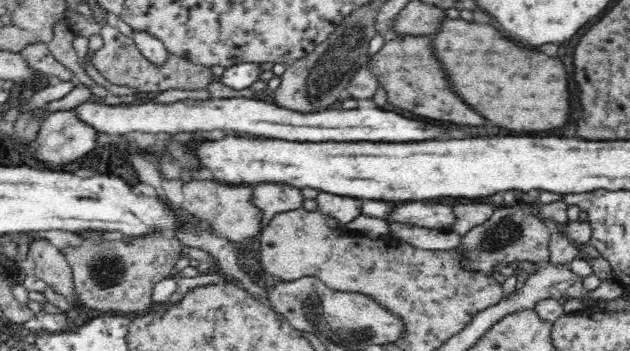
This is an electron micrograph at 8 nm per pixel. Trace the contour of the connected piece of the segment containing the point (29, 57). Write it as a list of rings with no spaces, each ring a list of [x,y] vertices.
[[[36,42],[24,50],[19,52],[22,58],[28,63],[30,68],[39,70],[43,74],[47,74],[48,77],[57,76],[61,81],[75,81],[74,72],[70,71],[68,67],[65,67],[56,60],[54,53],[50,50],[50,47],[46,43]]]

